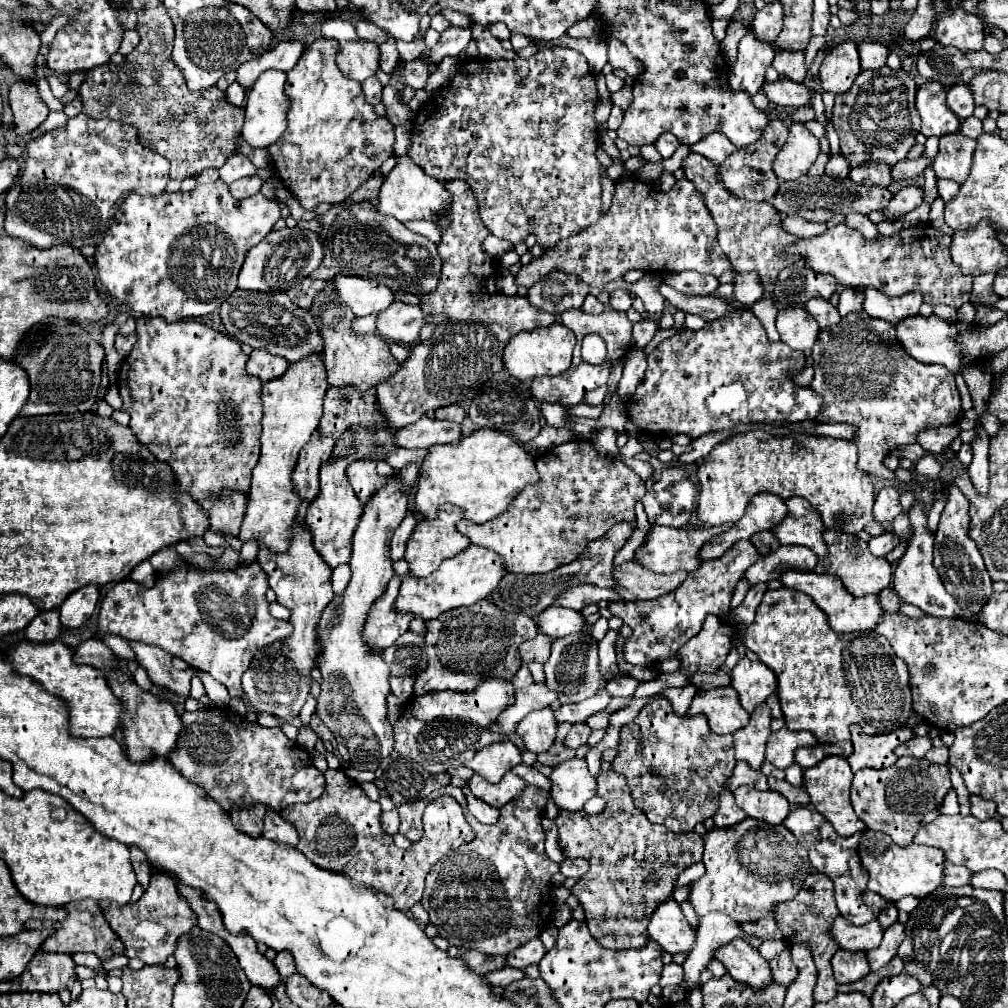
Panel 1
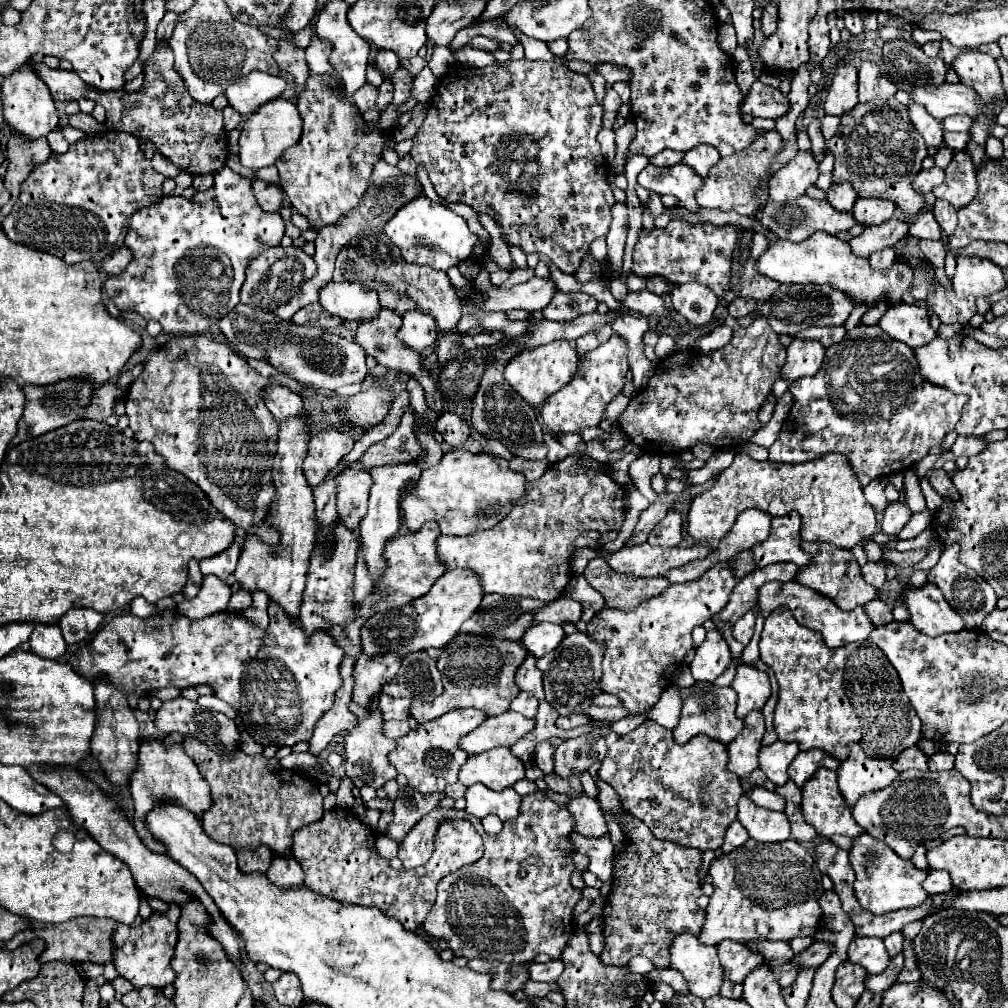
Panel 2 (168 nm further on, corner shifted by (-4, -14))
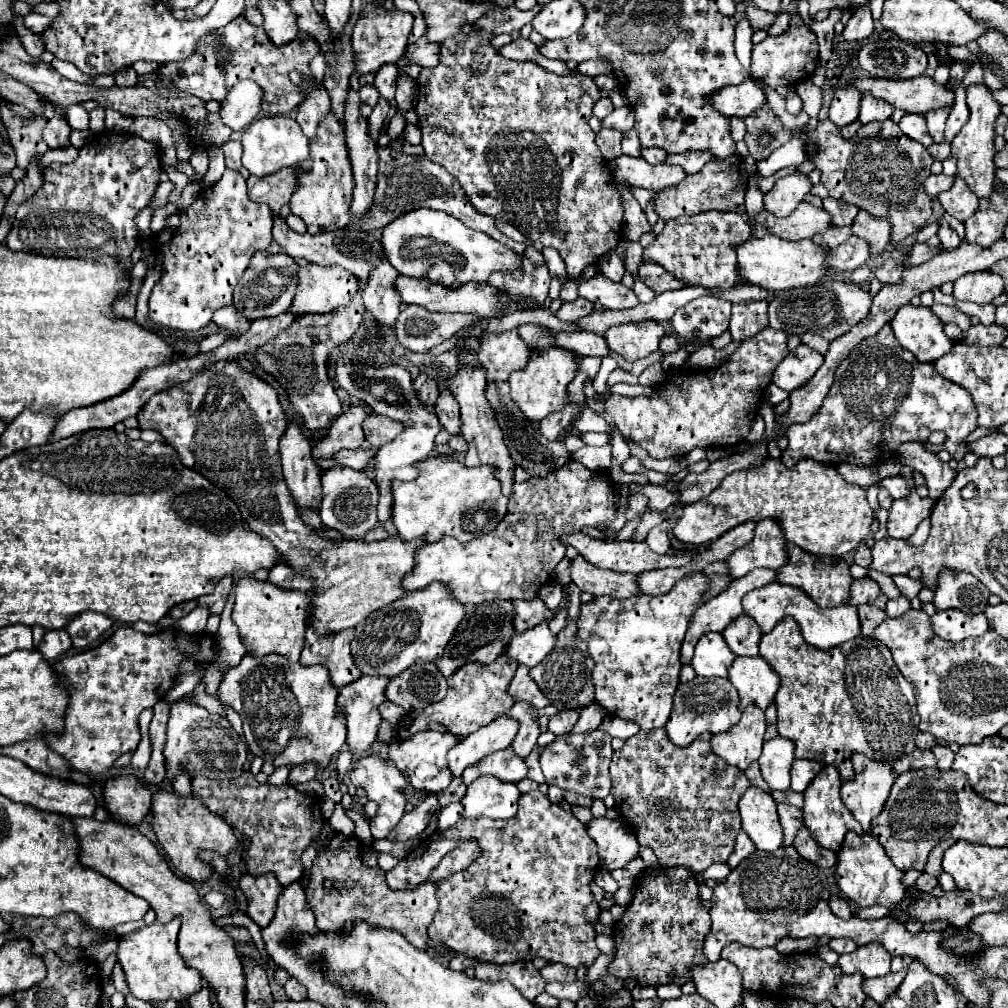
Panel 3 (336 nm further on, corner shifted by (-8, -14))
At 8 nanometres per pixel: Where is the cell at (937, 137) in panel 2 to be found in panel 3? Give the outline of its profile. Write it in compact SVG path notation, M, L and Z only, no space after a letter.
M905 114L905 116L899 120L899 130L901 130L907 138L911 138L911 140L923 144L923 146L933 144L931 136L927 134L925 116L919 116L919 114Z

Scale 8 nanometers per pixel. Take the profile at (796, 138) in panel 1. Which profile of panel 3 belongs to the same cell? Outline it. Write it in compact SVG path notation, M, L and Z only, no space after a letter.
M789 174L775 182L775 186L765 194L765 210L775 216L789 216L811 190L811 182L805 174Z

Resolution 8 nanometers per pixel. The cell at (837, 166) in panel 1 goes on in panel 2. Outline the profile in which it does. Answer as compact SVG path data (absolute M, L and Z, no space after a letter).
M843 182L843 184L833 184L829 190L827 190L827 200L833 208L839 208L839 210L851 210L855 200L857 200L857 192L855 188L849 184L849 182Z

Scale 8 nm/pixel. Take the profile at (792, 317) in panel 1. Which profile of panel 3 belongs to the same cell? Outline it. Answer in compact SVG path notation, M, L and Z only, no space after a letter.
M799 346L777 366L773 374L773 384L777 384L785 392L793 392L797 388L803 388L807 380L813 378L813 374L823 364L823 356L819 352L811 352L807 346Z

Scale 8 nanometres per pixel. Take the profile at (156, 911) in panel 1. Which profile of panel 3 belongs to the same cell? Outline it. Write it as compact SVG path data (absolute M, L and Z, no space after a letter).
M179 920L169 924L153 922L151 926L143 926L135 938L127 936L119 940L117 960L125 970L129 990L135 998L147 1002L163 1002L163 1000L185 1000L201 990L201 974L195 968L183 964L183 958L177 952L177 930Z

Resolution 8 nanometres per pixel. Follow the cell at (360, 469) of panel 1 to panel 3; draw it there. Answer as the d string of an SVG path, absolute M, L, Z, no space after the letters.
M333 466L321 472L323 486L323 504L321 504L321 520L329 528L335 528L345 538L363 538L369 530L377 526L377 500L379 490L365 472Z

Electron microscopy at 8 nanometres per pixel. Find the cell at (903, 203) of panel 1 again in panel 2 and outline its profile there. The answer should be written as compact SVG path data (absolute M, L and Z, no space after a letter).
M887 220L879 226L869 226L861 236L851 238L851 250L855 250L857 256L869 256L877 250L883 250L887 246L895 246L901 238L909 234L909 222L905 220Z

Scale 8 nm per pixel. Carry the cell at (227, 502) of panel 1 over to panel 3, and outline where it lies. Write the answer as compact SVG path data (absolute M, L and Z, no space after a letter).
M227 576L227 578L223 578L223 580L217 584L217 588L215 588L215 592L213 592L211 596L199 598L199 600L197 600L197 606L209 608L209 614L221 614L225 602L227 602L227 598L229 598L231 588L233 588L233 578Z

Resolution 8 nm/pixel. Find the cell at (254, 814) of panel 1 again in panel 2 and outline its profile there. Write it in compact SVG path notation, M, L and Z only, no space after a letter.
M263 844L255 850L249 848L241 848L237 850L237 858L239 858L239 868L243 872L267 872L269 864L271 864L271 852L269 848Z

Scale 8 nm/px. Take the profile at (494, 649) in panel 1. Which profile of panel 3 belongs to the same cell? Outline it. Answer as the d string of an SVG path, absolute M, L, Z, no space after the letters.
M499 656L495 662L487 666L477 666L477 664L465 664L455 672L455 676L449 676L449 690L447 696L437 702L427 706L423 712L409 712L397 726L397 736L399 740L407 740L419 732L429 730L431 722L441 722L451 734L455 736L469 736L477 732L481 726L487 726L495 718L503 716L515 700L507 696L507 684L511 682L511 676L515 674L517 664L513 660L507 660L507 656Z

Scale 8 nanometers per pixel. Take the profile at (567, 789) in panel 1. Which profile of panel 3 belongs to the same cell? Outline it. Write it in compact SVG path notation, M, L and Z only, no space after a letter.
M593 818L587 824L587 832L599 846L601 866L605 870L625 868L631 860L639 858L639 842L627 824L611 818Z

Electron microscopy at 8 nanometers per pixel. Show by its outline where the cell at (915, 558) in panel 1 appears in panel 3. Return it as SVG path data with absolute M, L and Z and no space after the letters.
M955 610L937 612L931 622L935 634L947 642L963 642L967 638L983 636L987 630L991 630L985 614L963 614Z

